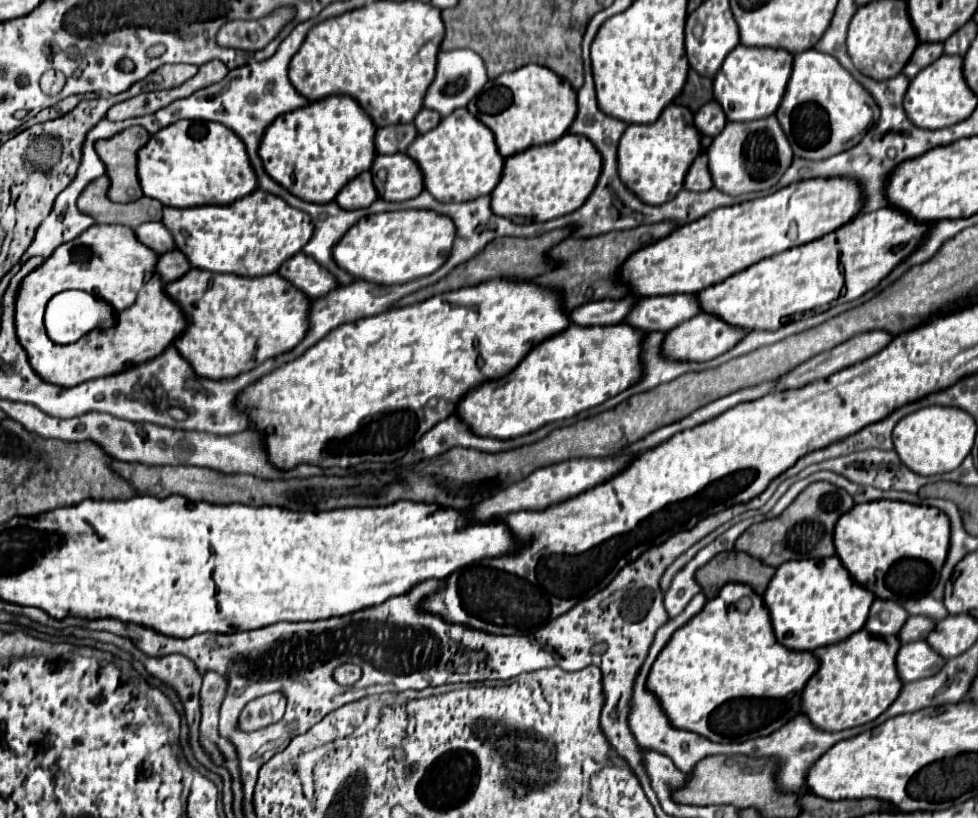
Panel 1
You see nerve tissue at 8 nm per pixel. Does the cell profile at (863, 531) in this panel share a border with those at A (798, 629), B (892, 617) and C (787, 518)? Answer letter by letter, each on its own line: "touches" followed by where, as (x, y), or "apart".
A: touches (853, 578)
B: touches (890, 599)
C: touches (835, 527)

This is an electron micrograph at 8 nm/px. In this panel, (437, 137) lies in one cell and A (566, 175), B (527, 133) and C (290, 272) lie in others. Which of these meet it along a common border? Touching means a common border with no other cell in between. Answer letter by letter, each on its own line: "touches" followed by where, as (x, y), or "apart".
A: touches (501, 176)
B: touches (489, 128)
C: apart

